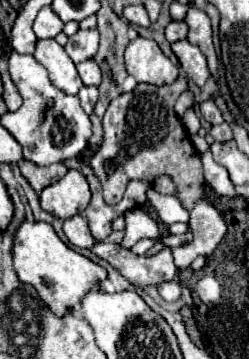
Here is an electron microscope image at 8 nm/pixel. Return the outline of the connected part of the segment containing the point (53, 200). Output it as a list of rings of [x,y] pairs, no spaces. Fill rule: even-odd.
[[[70,169],[64,179],[60,179],[54,185],[48,185],[40,193],[42,209],[62,221],[82,213],[88,207],[88,203],[90,203],[88,181],[76,169]]]

